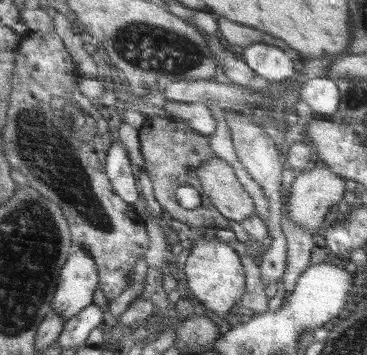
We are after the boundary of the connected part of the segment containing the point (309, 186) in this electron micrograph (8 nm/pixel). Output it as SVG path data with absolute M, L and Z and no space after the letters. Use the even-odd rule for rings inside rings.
M313 164L306 171L299 172L289 194L288 216L296 224L306 226L311 233L317 233L324 221L331 218L332 209L343 200L343 195L346 193L346 180L344 176L331 171L330 166L323 164Z

